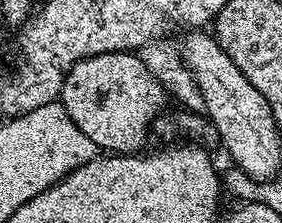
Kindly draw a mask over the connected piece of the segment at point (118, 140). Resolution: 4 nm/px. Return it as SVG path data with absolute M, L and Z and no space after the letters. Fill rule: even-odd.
M135 51L107 52L73 64L72 69L64 76L64 85L58 100L64 105L74 126L78 126L78 130L82 130L86 138L94 141L97 149L108 154L136 154L145 147L144 139L150 136L152 119L165 107L166 91Z

